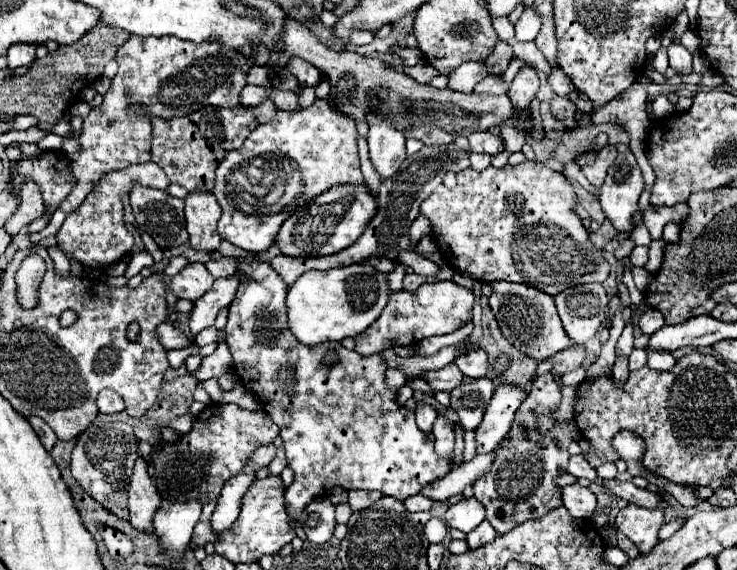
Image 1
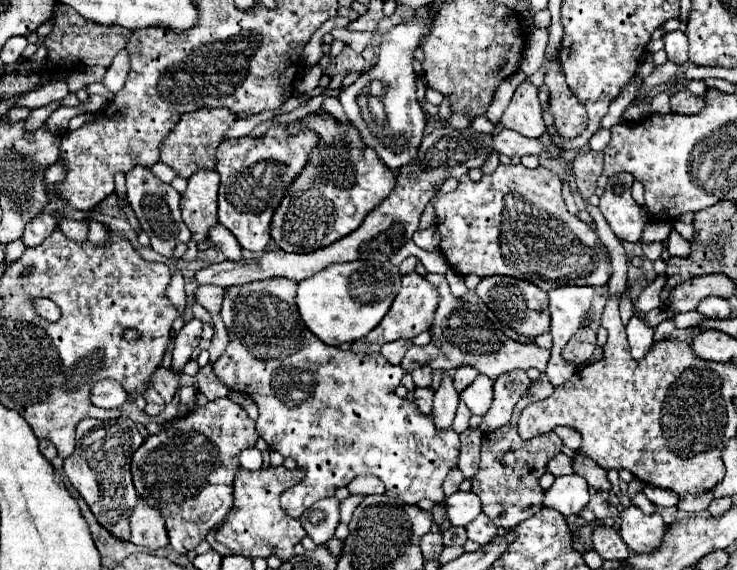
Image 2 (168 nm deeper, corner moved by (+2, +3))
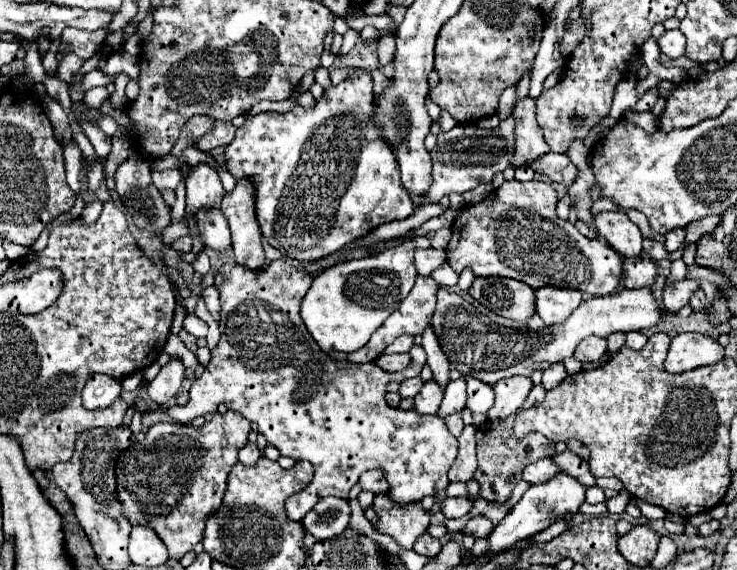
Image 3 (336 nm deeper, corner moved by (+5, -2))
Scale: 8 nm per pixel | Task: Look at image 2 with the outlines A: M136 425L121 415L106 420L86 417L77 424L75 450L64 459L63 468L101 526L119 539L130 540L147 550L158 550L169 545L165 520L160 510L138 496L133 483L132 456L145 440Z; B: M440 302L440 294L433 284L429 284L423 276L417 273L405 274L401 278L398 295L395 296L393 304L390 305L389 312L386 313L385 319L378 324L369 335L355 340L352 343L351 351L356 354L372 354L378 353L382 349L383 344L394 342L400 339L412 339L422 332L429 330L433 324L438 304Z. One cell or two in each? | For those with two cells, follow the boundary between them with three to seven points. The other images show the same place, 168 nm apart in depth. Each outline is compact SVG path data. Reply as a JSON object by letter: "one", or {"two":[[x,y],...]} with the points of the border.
{"A":{"two":[[139,497],[134,502],[129,516],[129,539]]},"B":"one"}

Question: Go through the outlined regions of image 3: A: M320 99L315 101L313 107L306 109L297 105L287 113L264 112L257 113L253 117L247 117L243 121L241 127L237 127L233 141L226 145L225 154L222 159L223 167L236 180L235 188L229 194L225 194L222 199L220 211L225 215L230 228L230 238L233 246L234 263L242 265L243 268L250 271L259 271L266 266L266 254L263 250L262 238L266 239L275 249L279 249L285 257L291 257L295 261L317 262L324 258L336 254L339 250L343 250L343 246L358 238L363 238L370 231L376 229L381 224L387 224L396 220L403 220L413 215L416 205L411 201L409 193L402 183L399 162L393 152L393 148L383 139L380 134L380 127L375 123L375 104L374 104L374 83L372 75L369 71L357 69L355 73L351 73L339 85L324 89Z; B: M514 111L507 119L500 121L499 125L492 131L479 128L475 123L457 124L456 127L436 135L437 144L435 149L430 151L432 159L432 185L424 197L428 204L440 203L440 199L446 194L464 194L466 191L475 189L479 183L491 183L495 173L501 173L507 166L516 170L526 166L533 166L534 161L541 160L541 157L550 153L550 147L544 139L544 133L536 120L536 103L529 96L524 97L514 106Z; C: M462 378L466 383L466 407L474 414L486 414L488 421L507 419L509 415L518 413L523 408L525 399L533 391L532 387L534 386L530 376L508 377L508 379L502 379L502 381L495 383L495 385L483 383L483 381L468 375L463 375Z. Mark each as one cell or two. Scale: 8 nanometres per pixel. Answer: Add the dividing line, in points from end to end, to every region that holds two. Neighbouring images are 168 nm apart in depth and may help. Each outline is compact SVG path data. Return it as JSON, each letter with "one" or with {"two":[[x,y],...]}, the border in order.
{"A":{"two":[[236,181],[247,179],[251,183],[254,213],[262,237]]},"B":{"two":[[512,113],[515,124],[515,140],[510,165]]},"C":{"two":[[492,385],[493,404],[486,413]]}}

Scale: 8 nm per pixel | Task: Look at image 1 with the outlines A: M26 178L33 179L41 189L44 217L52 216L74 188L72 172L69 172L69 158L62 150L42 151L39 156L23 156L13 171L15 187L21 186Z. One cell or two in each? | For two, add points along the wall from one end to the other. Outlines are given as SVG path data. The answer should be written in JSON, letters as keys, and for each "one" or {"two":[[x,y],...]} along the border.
{"A":"one"}

